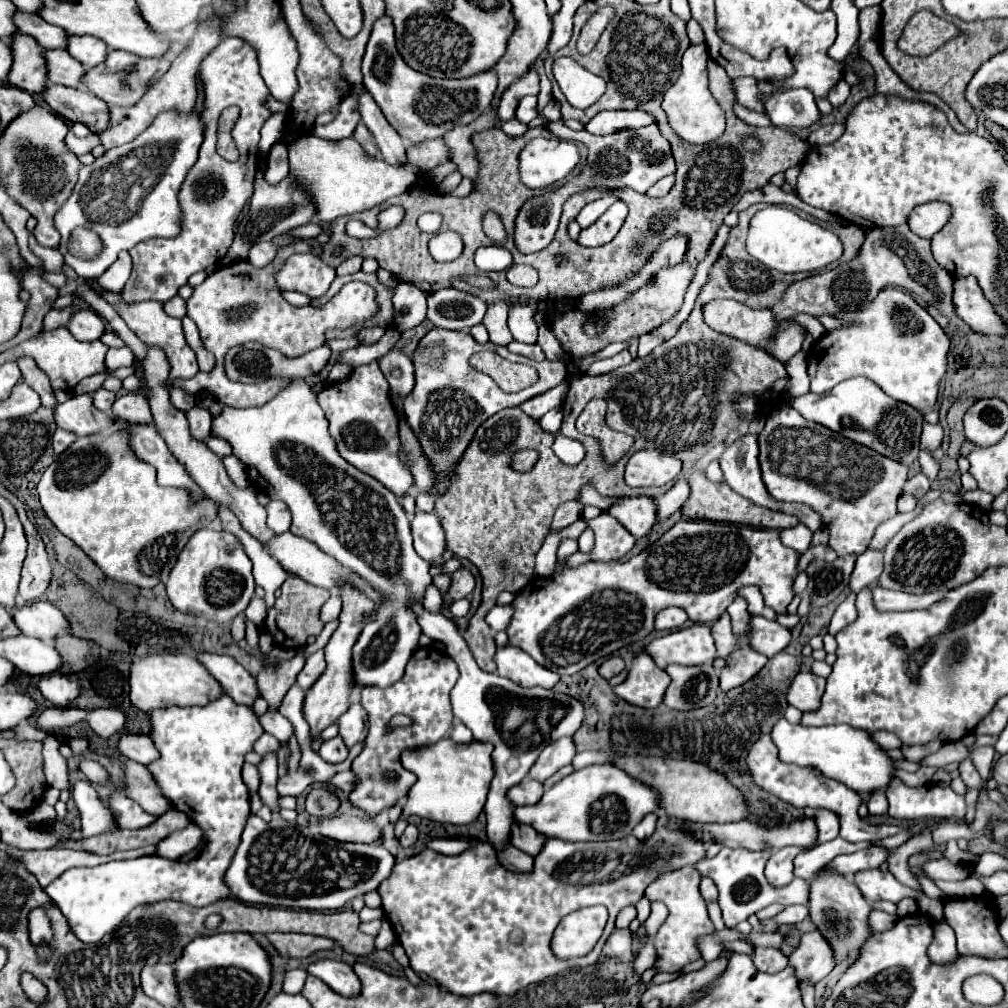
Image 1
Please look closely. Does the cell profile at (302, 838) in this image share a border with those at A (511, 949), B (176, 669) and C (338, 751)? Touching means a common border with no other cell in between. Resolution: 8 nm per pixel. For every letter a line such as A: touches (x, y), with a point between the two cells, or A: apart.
A: touches (388, 876)
B: apart
C: apart

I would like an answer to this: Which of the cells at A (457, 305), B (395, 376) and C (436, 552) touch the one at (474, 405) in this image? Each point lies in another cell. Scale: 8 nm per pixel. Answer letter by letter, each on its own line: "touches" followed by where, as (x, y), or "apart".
A: touches (451, 329)
B: touches (414, 377)
C: touches (425, 511)

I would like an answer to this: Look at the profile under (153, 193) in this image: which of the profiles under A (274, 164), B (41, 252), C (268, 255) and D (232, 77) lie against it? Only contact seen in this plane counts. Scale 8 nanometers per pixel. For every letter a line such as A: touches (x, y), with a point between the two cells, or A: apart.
A: apart
B: touches (62, 256)
C: apart
D: touches (178, 192)

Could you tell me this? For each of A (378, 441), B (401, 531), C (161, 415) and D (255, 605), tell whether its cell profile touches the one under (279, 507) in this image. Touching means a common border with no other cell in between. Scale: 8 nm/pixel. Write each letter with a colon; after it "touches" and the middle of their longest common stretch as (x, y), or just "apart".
A: apart
B: touches (287, 508)
C: touches (266, 522)
D: apart

